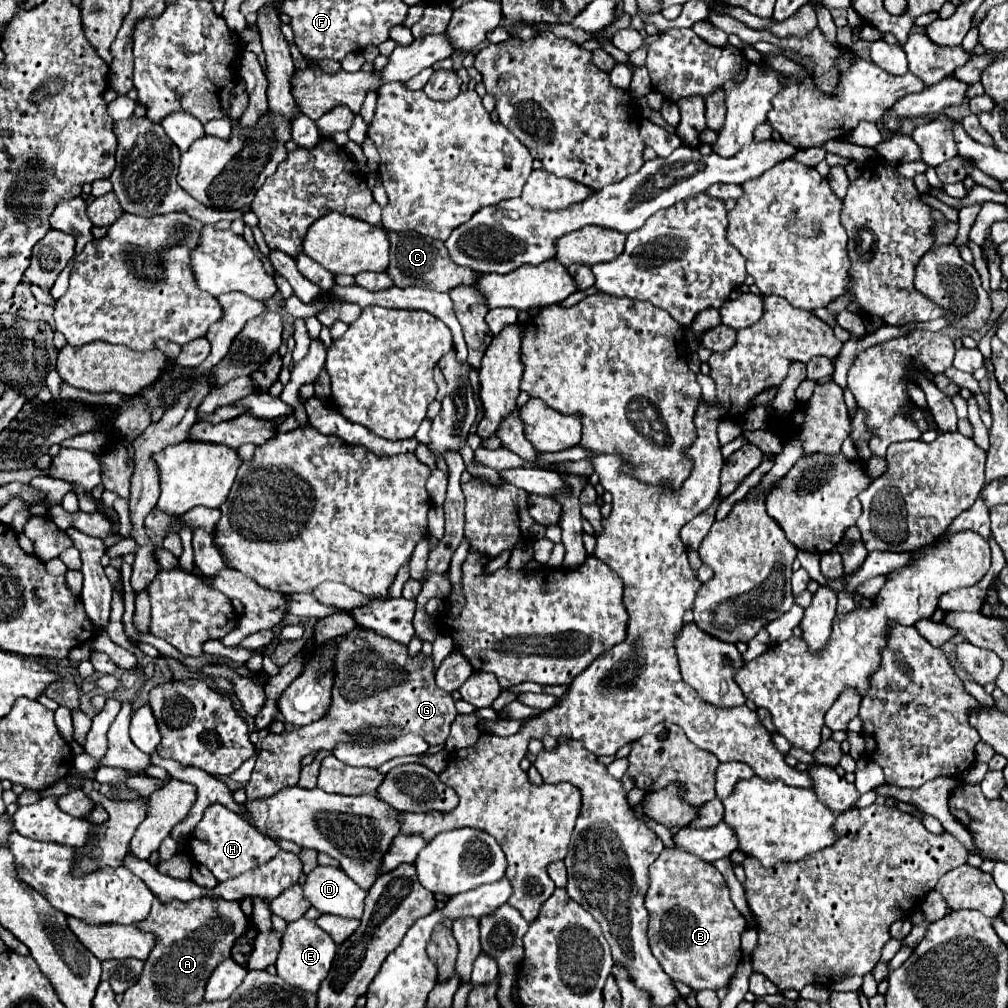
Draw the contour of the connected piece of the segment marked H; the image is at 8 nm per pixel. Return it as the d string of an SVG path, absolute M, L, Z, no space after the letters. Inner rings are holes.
M212 803L206 807L202 821L196 825L192 835L188 837L188 855L194 863L204 865L210 869L210 873L218 881L234 879L258 865L268 863L276 853L278 845L274 839L260 835L258 829L254 829L248 821L238 817L236 813L228 811L220 803Z

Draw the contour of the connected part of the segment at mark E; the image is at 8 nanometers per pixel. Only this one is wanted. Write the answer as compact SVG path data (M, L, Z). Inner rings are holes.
M302 917L294 923L288 923L286 933L282 937L282 949L280 949L280 955L276 961L276 969L278 969L278 975L286 983L290 983L298 989L316 993L320 983L324 981L324 977L328 975L328 971L332 967L334 955L336 955L336 943L332 941L332 937L324 929L320 929L316 925L316 921L308 921L306 917Z

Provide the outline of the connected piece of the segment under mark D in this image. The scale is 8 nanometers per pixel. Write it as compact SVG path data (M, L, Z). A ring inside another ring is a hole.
M318 865L308 873L302 887L304 897L320 911L340 917L360 919L366 891L362 891L342 869Z

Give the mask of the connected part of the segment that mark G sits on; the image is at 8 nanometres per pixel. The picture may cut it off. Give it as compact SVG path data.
M354 627L350 633L346 633L346 639L342 639L342 647L338 647L338 655L334 655L334 691L332 691L332 703L330 711L326 715L306 727L294 727L292 731L286 731L282 735L268 733L258 751L256 767L252 771L252 779L244 785L246 801L254 799L266 799L270 795L276 795L284 787L292 787L298 783L298 775L302 769L302 757L312 751L332 751L338 741L344 743L358 743L358 745L370 745L378 739L392 739L394 735L402 733L416 733L426 739L430 745L440 745L446 741L450 733L450 725L456 719L456 707L454 699L448 691L442 691L434 683L432 673L432 659L422 659L420 655L410 659L408 649L400 643L394 643L392 639L378 637L368 631L360 631Z

